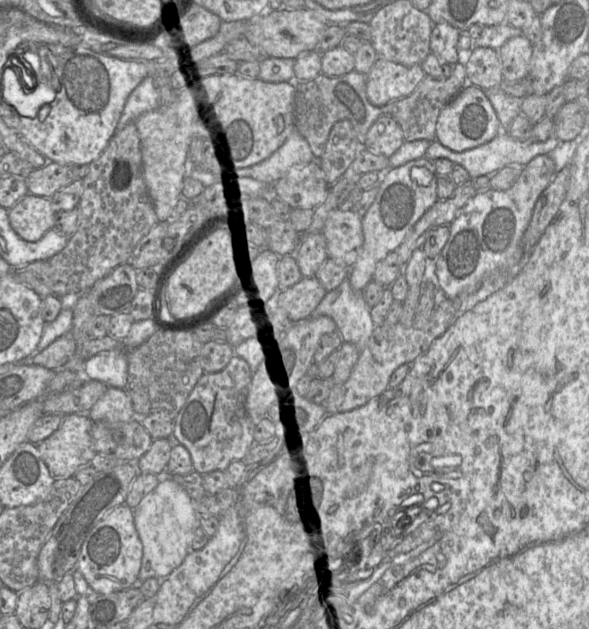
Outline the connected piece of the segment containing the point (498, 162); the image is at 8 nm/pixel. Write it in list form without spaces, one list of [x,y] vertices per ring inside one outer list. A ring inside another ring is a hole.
[[[507,130],[501,131],[495,138],[475,148],[465,150],[462,152],[455,152],[443,146],[437,140],[431,142],[426,150],[425,156],[429,160],[436,160],[439,158],[446,158],[453,163],[463,166],[471,179],[479,176],[491,176],[496,171],[510,164],[526,165],[534,157],[538,155],[548,154],[560,143],[560,140],[555,136],[550,136],[544,141],[520,141],[512,138]]]

